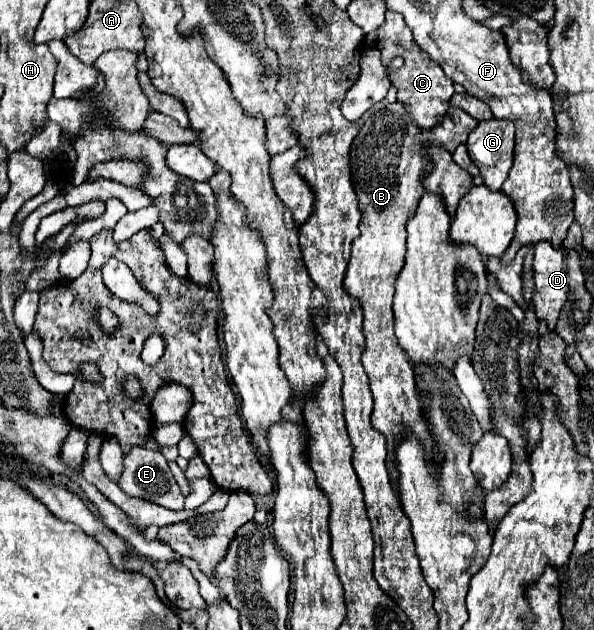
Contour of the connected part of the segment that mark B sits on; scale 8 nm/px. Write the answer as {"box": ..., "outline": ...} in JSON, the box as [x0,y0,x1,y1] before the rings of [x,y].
{"box":[343,103,477,495],"outline":[[[391,103],[387,109],[375,111],[361,127],[359,135],[353,139],[351,145],[351,179],[353,179],[353,187],[357,193],[357,201],[359,201],[359,211],[361,211],[361,221],[359,221],[359,231],[361,235],[353,241],[353,251],[351,251],[351,259],[349,259],[349,267],[343,279],[343,287],[347,289],[349,295],[357,297],[363,309],[363,333],[365,333],[365,351],[361,357],[363,369],[369,377],[369,385],[371,385],[371,393],[373,393],[373,427],[385,435],[387,439],[387,469],[389,469],[389,477],[391,477],[391,485],[393,491],[399,495],[399,485],[397,485],[397,463],[395,463],[395,447],[401,443],[401,439],[405,437],[405,433],[413,433],[417,439],[421,439],[423,447],[429,445],[429,431],[427,425],[423,423],[421,411],[419,411],[419,395],[415,389],[415,379],[413,379],[413,369],[407,361],[405,351],[399,347],[395,333],[393,333],[393,311],[391,311],[391,299],[395,293],[395,279],[399,275],[399,267],[403,267],[403,259],[405,259],[405,251],[407,251],[407,219],[411,217],[411,211],[415,211],[415,203],[419,203],[419,199],[423,197],[423,187],[421,187],[421,173],[427,171],[427,161],[421,157],[421,147],[425,145],[439,145],[443,149],[447,149],[449,153],[453,153],[461,143],[467,141],[469,131],[477,125],[477,121],[467,115],[461,109],[451,107],[447,111],[447,115],[443,117],[443,121],[433,127],[431,131],[419,131],[419,127],[415,127],[403,105],[401,103]]]}

